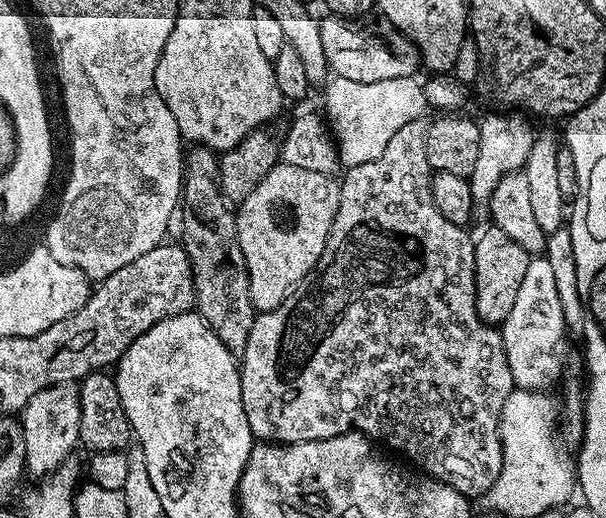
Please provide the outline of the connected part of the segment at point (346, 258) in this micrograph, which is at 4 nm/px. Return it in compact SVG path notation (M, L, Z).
M425 118L408 122L392 135L379 158L356 165L340 177L339 210L335 214L335 222L331 226L319 262L280 306L270 312L260 313L253 321L245 352L239 357L241 397L243 410L247 414L247 426L251 426L258 441L298 444L335 438L351 431L361 432L386 449L394 448L395 451L402 452L410 460L408 463L424 475L442 480L467 498L481 498L487 490L491 490L491 486L495 486L495 478L499 478L499 470L503 466L501 415L503 402L507 402L507 394L513 392L515 385L511 366L507 366L505 343L500 331L492 324L485 324L475 310L474 237L469 237L462 225L447 222L447 218L439 214L435 201L431 199L431 169L427 162L425 145L429 126L430 121Z

